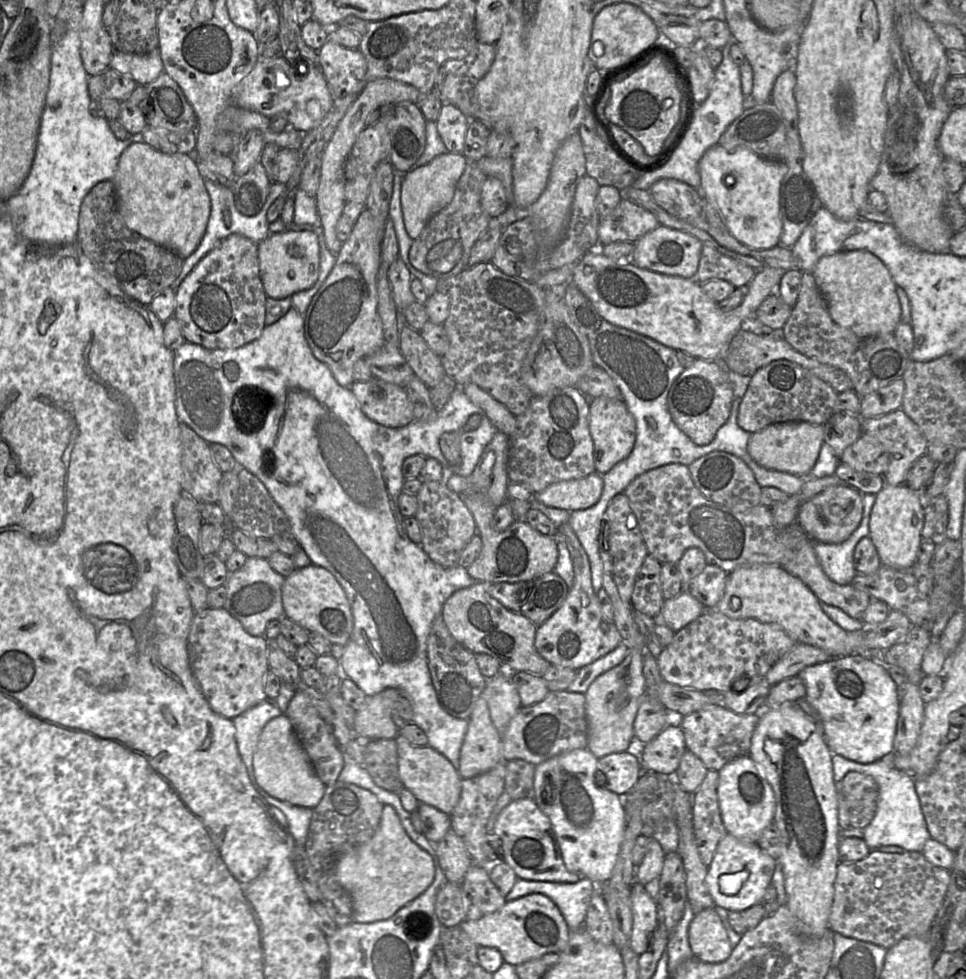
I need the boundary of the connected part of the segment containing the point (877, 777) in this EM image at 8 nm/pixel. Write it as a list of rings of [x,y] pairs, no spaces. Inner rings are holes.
[[[890,753],[870,764],[857,763],[843,756],[833,754],[834,780],[836,783],[840,783],[847,773],[855,771],[871,776],[876,781],[879,790],[876,813],[869,825],[863,828],[863,840],[871,850],[877,850],[881,846],[894,845],[902,847],[906,851],[921,853],[925,843],[932,837],[921,809],[914,778],[906,771],[895,767],[895,754]]]

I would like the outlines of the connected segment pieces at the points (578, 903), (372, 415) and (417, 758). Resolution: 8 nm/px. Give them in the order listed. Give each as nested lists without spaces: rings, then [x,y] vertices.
[[[581,877],[575,883],[517,878],[505,897],[506,901],[512,901],[533,893],[546,895],[557,905],[570,932],[573,932],[584,927],[591,897],[596,892],[599,892],[598,885],[586,877]]]
[[[372,377],[367,381],[354,381],[350,389],[359,402],[362,412],[369,419],[380,425],[389,428],[401,428],[415,420],[412,404],[402,386]]]
[[[395,738],[398,752],[398,771],[406,789],[410,790],[419,803],[426,803],[450,815],[461,794],[461,780],[458,770],[441,753],[430,746],[414,746],[406,738]]]

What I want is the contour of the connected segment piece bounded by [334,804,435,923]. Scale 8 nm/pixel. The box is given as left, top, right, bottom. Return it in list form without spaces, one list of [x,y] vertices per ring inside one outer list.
[[[384,804],[380,823],[370,840],[340,852],[334,861],[334,878],[352,900],[353,922],[373,923],[391,918],[422,894],[433,882],[435,867],[429,853],[414,843],[395,809]]]

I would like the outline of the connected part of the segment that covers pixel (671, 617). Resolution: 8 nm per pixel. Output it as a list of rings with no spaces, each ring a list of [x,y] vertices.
[[[683,590],[678,596],[664,600],[659,615],[663,623],[676,633],[705,611],[706,607],[700,601]]]

